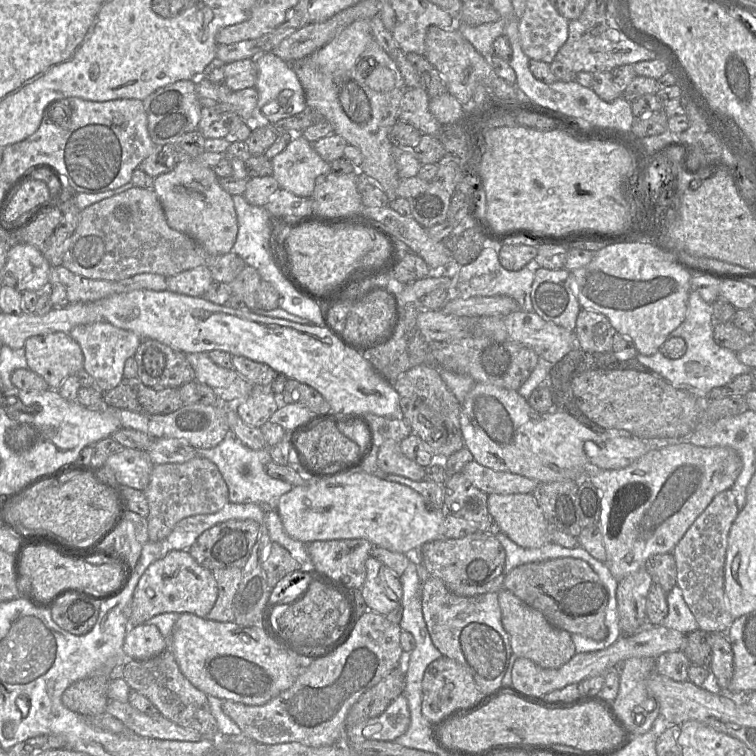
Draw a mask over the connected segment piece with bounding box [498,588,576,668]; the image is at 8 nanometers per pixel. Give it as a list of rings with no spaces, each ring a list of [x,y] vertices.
[[[502,588],[498,592],[498,601],[502,625],[509,635],[512,652],[517,658],[530,659],[542,668],[560,668],[576,654],[569,632],[552,626],[540,611],[523,602],[511,591]]]

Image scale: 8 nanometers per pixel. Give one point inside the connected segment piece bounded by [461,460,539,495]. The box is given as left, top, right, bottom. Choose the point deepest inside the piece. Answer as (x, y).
(489, 481)

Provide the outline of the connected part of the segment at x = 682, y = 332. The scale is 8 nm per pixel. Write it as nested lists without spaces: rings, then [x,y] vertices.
[[[691,290],[684,321],[669,334],[671,337],[681,337],[686,342],[686,352],[679,359],[665,357],[660,349],[650,356],[637,354],[636,359],[648,370],[657,373],[676,387],[691,387],[701,399],[713,388],[723,386],[740,374],[751,372],[751,368],[743,364],[737,354],[719,346],[713,338],[714,319],[712,303],[704,301],[696,290]]]

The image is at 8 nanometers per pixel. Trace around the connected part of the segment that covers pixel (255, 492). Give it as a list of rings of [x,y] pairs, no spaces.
[[[227,434],[225,438],[215,447],[197,449],[197,456],[204,457],[213,462],[221,473],[227,487],[229,501],[237,504],[265,502],[272,508],[277,508],[280,496],[292,489],[292,485],[278,479],[270,477],[265,466],[272,461],[269,447],[253,450],[245,446],[232,434]]]

